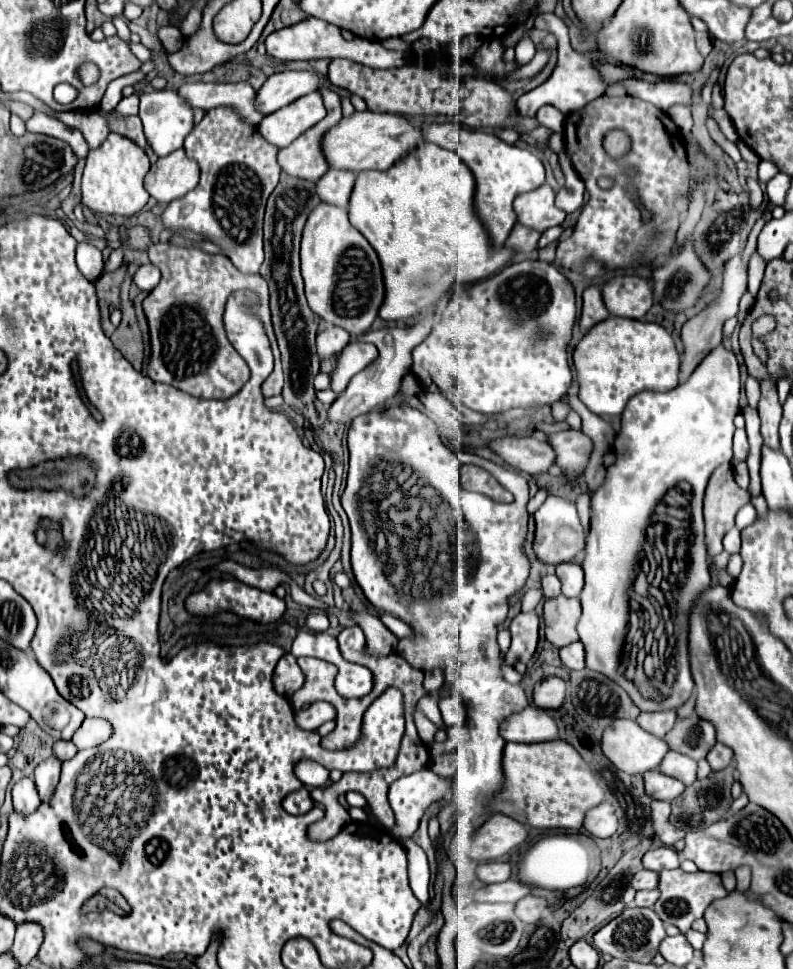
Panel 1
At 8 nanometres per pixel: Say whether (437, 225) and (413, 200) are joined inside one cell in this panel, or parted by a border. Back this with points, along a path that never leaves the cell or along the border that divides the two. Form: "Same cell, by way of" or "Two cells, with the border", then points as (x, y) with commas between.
Same cell, by way of (429, 209)

